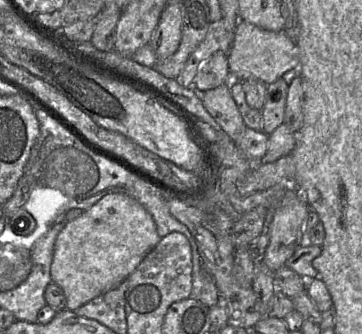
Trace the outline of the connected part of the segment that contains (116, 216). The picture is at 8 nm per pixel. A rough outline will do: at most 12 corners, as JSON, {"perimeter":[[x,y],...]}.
{"perimeter":[[124,193],[55,240],[52,282],[76,311],[119,286],[161,237]]}

